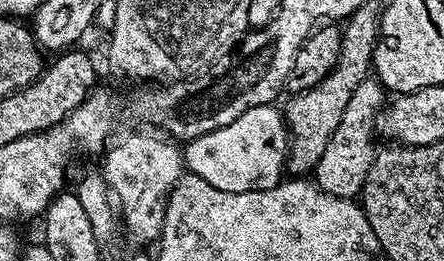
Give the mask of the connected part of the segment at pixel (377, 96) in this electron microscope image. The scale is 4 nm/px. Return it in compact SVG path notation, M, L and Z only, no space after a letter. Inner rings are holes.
M369 76L354 88L354 96L350 96L350 104L346 104L346 113L342 115L342 124L338 124L334 136L330 136L330 144L326 144L326 152L322 152L322 160L316 165L314 181L317 186L339 198L355 199L359 195L376 158L376 120L385 105L386 91L375 77Z

